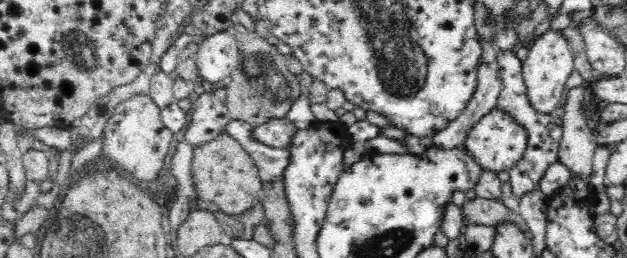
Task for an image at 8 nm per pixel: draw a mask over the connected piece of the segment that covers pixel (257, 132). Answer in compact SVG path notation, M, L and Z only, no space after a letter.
M286 117L269 119L252 130L252 139L273 148L288 149L298 128Z

